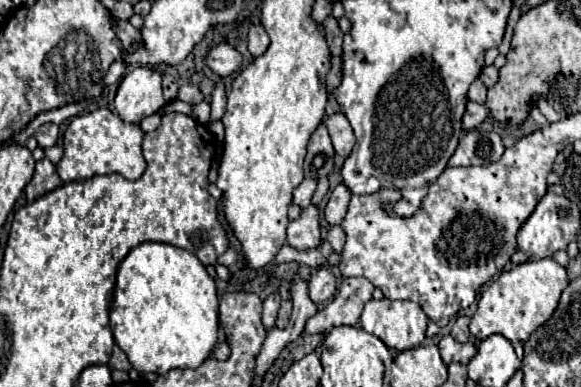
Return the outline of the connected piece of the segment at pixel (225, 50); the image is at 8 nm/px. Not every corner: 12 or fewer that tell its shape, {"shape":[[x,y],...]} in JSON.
{"shape":[[228,43],[214,45],[206,59],[220,77],[242,65],[242,55]]}

